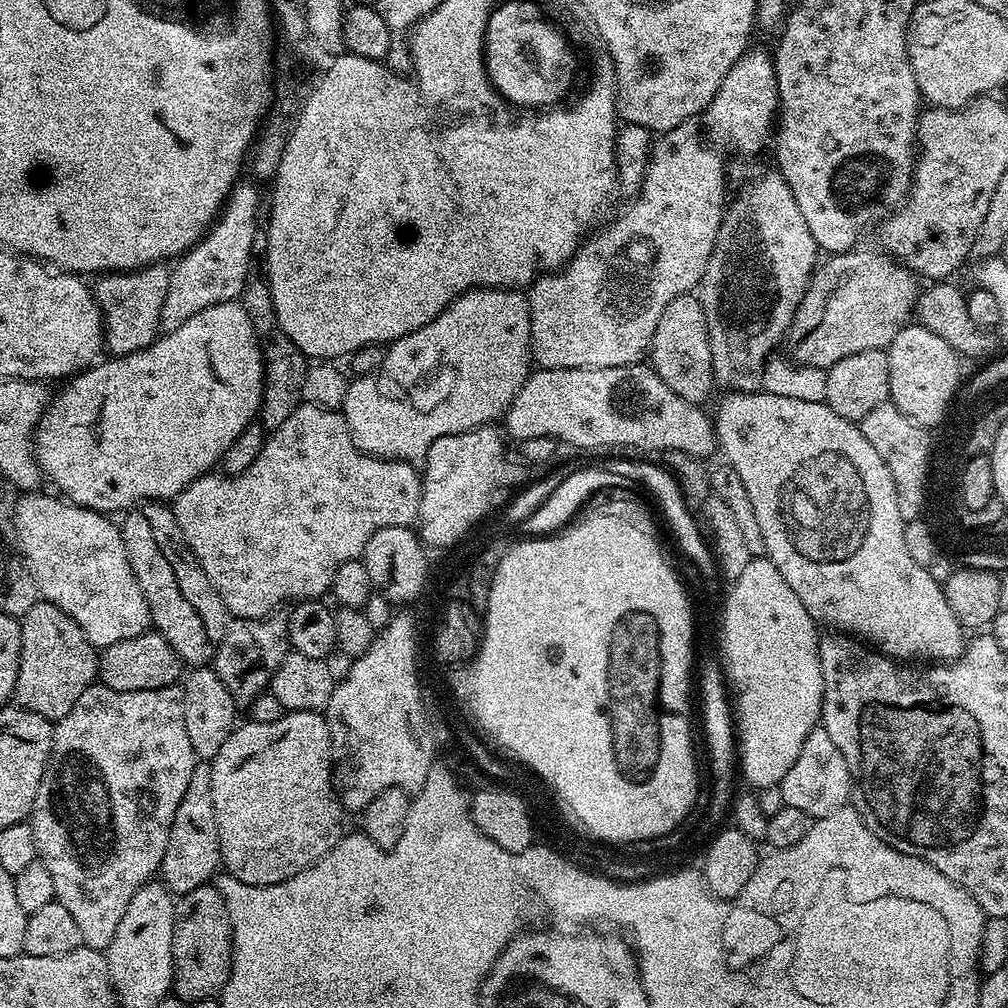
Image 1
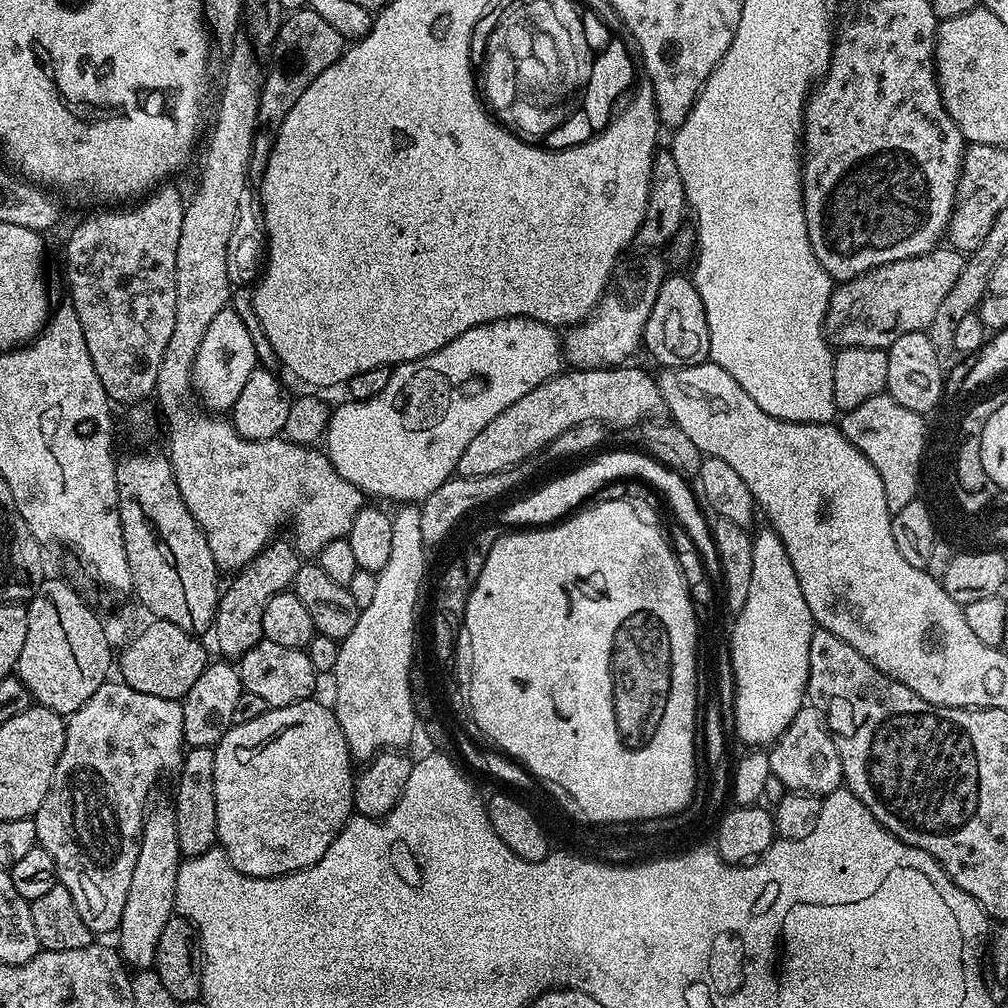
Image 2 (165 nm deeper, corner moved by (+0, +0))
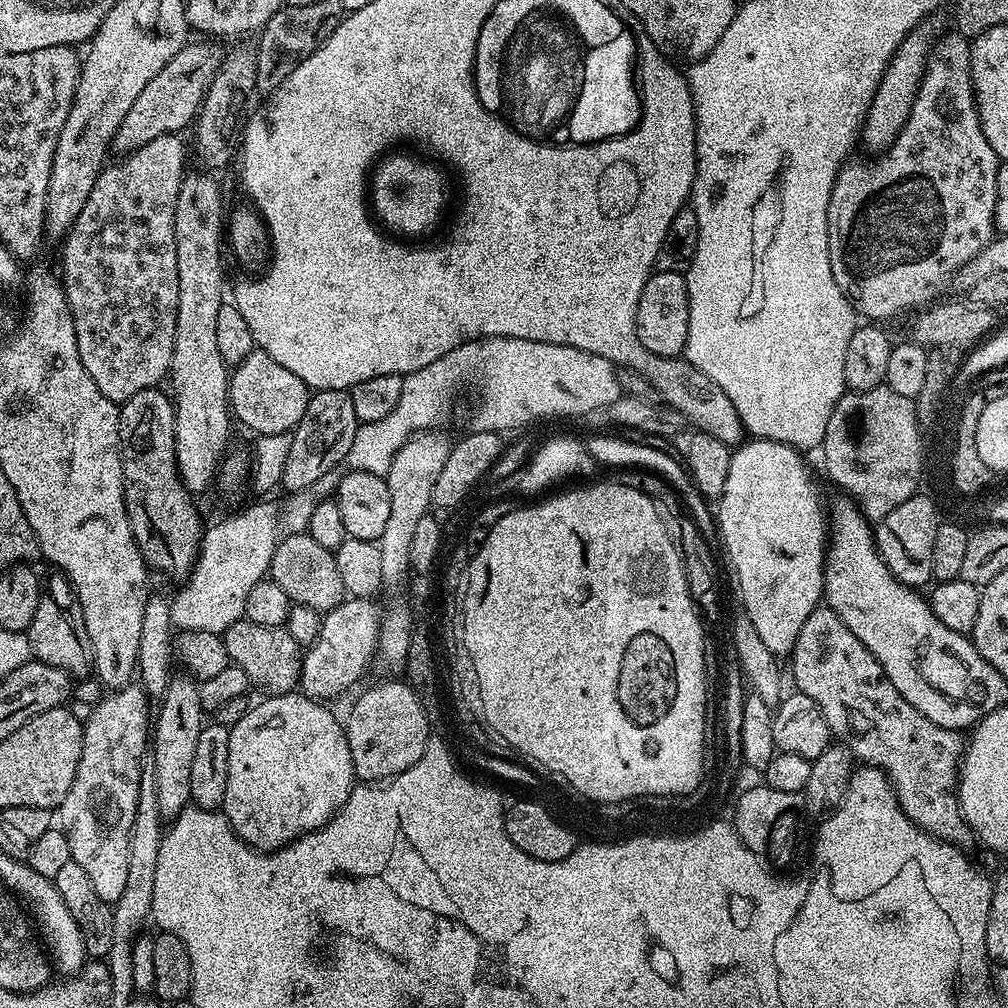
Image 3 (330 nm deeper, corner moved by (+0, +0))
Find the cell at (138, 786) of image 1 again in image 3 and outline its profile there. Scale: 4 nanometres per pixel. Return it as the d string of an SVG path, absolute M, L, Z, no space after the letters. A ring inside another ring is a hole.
M139 686L118 688L105 696L83 721L82 758L78 758L76 777L58 809L58 827L66 834L72 860L82 866L98 898L114 902L126 885L140 771L150 748L150 697Z

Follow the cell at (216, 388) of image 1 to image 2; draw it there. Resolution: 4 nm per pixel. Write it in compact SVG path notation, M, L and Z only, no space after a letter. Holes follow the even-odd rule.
M229 306L223 308L210 322L210 330L202 337L192 367L192 387L199 403L216 414L227 413L238 402L238 393L246 386L246 378L258 366L254 342L242 318Z

